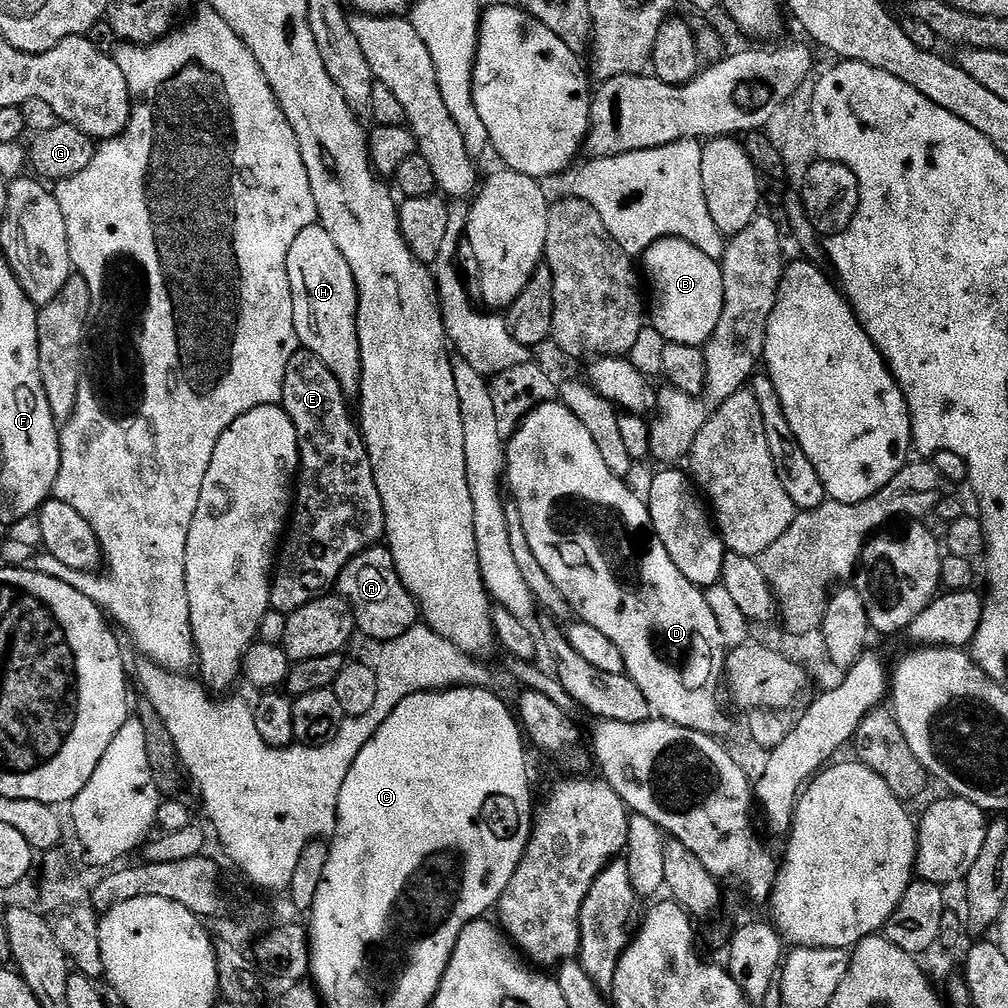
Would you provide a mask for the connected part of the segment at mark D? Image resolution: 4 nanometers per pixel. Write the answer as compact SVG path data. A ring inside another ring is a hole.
M553 402L539 405L521 422L516 435L506 444L506 484L507 487L508 484L512 487L513 494L511 495L514 497L519 513L522 514L526 539L530 542L530 547L534 550L534 557L538 558L539 565L546 570L547 577L558 586L571 611L576 616L580 615L577 617L583 623L594 626L594 630L602 630L602 634L606 634L606 638L610 638L610 642L614 642L614 646L618 646L618 650L624 656L625 673L638 686L638 690L642 690L642 694L646 694L648 705L652 707L653 713L659 719L668 720L671 724L686 726L695 732L707 732L708 735L717 738L723 737L723 732L728 728L728 716L720 709L722 684L719 679L717 679L718 681L712 680L712 675L715 672L717 675L718 665L726 656L726 645L720 636L718 621L715 620L714 613L710 611L704 592L692 584L690 578L686 578L686 574L682 574L682 570L678 570L678 566L674 566L670 554L666 554L666 546L662 546L662 538L658 538L652 525L647 503L641 497L639 500L624 485L627 483L621 477L614 475L610 466L606 466L606 462L602 459L602 450L598 450L598 442L594 442L594 438L590 438L590 430L586 430L586 426L582 426L582 422L578 422L578 418L574 418L574 414L565 404Z

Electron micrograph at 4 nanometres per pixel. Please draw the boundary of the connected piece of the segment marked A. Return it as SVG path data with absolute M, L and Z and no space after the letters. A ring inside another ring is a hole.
M373 546L364 552L359 552L342 570L338 581L339 595L352 607L352 617L356 619L359 635L369 636L372 640L387 642L406 634L418 622L418 605L408 593L402 578L398 578L398 570L394 566L394 558L388 553L387 547Z

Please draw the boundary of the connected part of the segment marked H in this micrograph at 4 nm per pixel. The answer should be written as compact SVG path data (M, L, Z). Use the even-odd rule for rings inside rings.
M319 222L306 226L306 230L294 238L294 246L288 251L288 277L294 298L294 330L303 351L313 352L330 366L330 374L338 378L345 396L359 397L362 350L356 321L358 286L350 262L346 262L334 238L330 238Z

